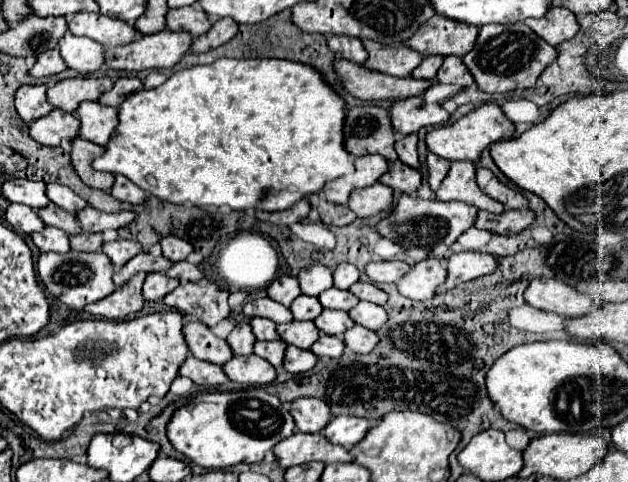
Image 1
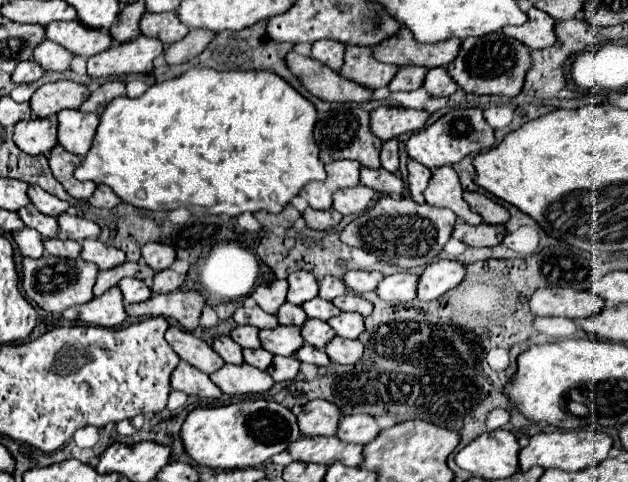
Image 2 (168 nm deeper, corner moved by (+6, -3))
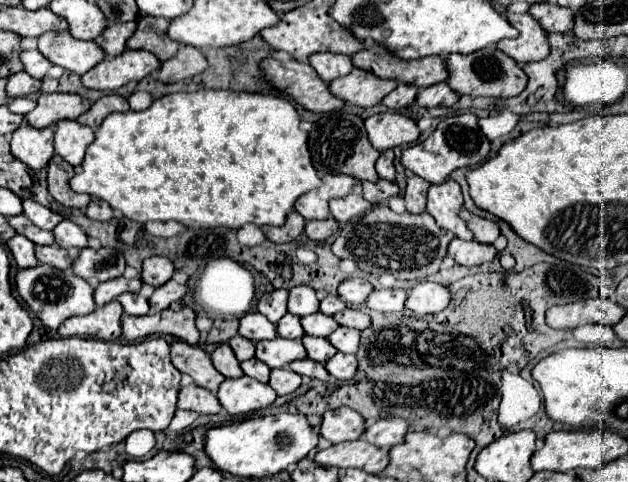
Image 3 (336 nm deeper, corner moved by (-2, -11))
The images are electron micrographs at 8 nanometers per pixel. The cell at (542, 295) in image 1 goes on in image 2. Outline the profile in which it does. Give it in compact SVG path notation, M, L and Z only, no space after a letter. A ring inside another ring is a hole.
M539 288L529 300L535 316L565 316L565 318L589 318L603 310L603 300L589 292L573 288Z

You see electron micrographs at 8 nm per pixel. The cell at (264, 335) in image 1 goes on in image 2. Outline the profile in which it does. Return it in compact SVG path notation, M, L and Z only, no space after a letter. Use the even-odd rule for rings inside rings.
M237 326L237 328L233 328L231 338L237 340L243 348L259 348L261 346L259 328L253 328L253 326Z

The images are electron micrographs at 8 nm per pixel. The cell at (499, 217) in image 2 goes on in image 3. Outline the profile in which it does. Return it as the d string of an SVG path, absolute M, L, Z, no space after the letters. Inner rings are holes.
M465 208L459 212L459 218L467 224L467 228L473 232L473 240L479 244L493 244L499 236L499 226L493 220L475 216L471 212L467 212Z

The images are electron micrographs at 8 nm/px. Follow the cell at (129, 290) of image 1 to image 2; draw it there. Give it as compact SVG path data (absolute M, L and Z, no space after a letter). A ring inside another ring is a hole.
M111 288L107 290L103 296L93 298L87 304L81 306L71 306L63 312L63 318L77 322L81 320L83 324L93 324L93 326L105 326L105 328L115 328L119 326L125 318L125 302L123 302L123 294L119 292L119 288Z

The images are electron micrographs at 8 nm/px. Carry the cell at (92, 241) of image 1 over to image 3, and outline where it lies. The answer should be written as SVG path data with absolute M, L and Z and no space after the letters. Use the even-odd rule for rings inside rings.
M57 244L51 246L35 246L35 256L39 260L39 264L49 264L55 266L59 270L67 270L71 268L71 260L75 260L75 256L79 254L79 250L75 248L59 248Z

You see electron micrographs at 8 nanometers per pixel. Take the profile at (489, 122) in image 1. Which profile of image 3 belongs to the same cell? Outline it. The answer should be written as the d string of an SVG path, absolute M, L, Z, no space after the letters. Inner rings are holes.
M471 112L447 116L437 124L437 128L431 132L429 138L423 142L417 142L403 150L401 164L405 170L421 176L429 184L441 184L449 178L449 174L457 168L469 168L479 162L483 162L489 154L489 140L477 126L477 116Z

